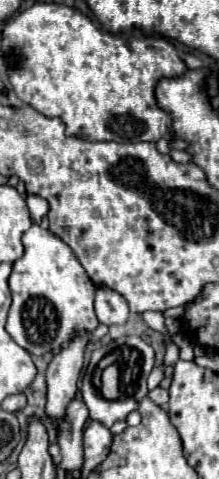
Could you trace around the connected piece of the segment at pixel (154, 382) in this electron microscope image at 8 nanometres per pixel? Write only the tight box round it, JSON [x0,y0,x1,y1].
[147,363,165,392]

